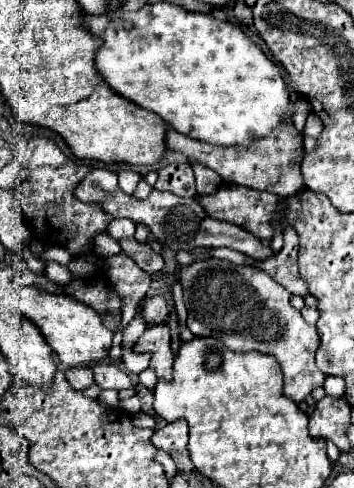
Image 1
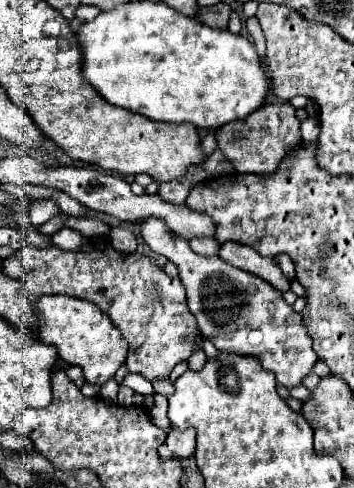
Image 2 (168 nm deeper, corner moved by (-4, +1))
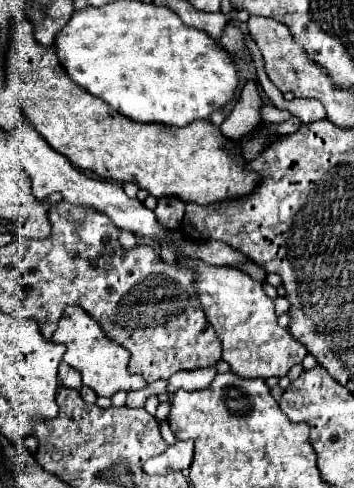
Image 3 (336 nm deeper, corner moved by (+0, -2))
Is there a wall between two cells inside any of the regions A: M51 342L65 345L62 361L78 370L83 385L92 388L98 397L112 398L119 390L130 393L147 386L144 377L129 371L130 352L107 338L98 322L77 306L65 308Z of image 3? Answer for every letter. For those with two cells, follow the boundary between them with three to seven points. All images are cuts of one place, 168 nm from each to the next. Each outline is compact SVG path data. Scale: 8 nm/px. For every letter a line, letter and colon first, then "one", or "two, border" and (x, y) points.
A: one

